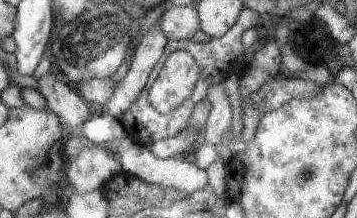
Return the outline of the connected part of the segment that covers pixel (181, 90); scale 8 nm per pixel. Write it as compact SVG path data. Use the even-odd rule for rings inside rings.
M179 50L164 65L158 80L152 85L149 100L163 114L181 107L195 91L201 75L198 63L190 53Z

